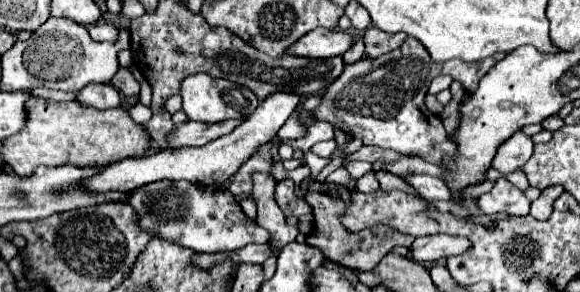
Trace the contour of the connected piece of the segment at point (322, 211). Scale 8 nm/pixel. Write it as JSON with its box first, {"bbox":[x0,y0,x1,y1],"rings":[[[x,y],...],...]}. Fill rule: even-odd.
{"bbox":[304,191,414,271],"rings":[[[312,191],[304,199],[308,203],[312,203],[312,207],[314,207],[314,223],[316,223],[314,231],[308,235],[306,243],[318,247],[326,255],[326,259],[340,263],[344,267],[358,269],[358,271],[372,271],[392,247],[396,247],[396,245],[410,247],[414,241],[412,235],[396,233],[394,229],[388,229],[388,225],[376,225],[376,229],[366,228],[360,233],[348,233],[348,229],[344,229],[344,225],[340,223],[340,217],[344,217],[344,209],[346,209],[344,201],[340,201],[338,197],[334,199],[332,195],[320,193],[320,191]]]}

